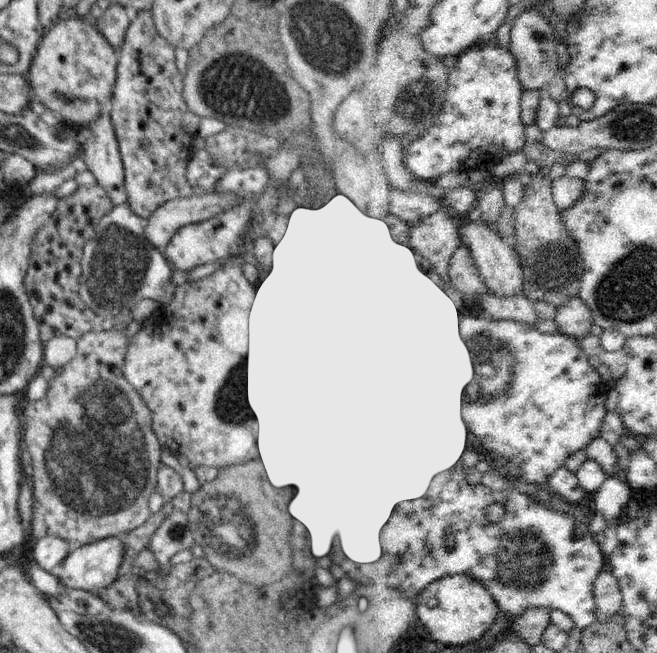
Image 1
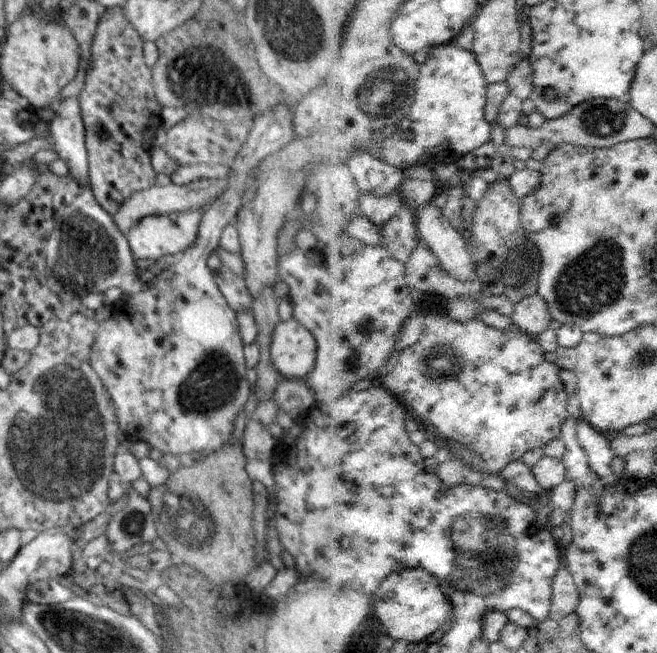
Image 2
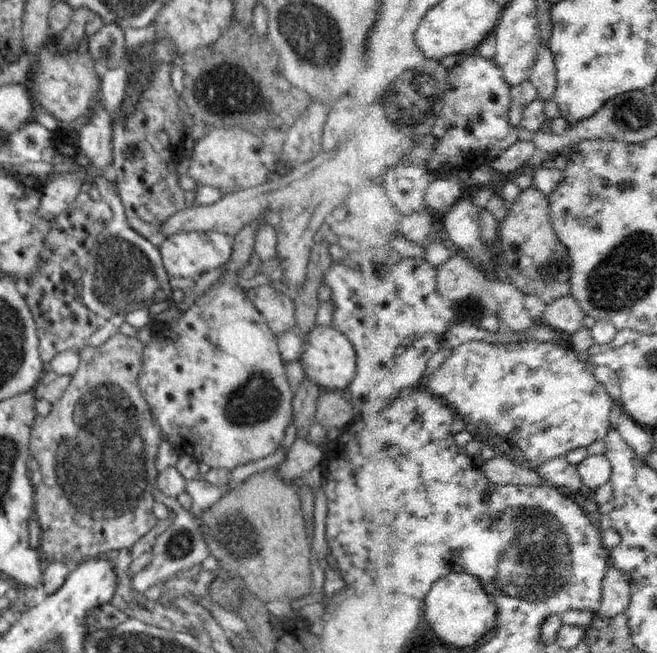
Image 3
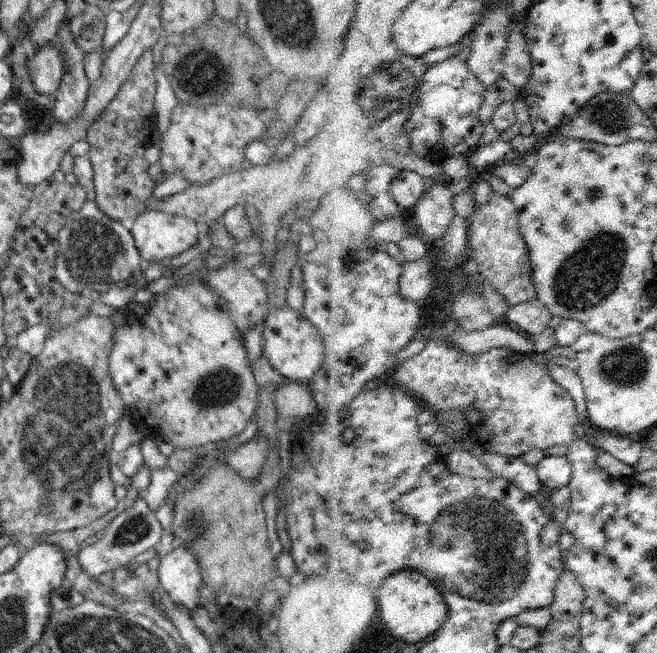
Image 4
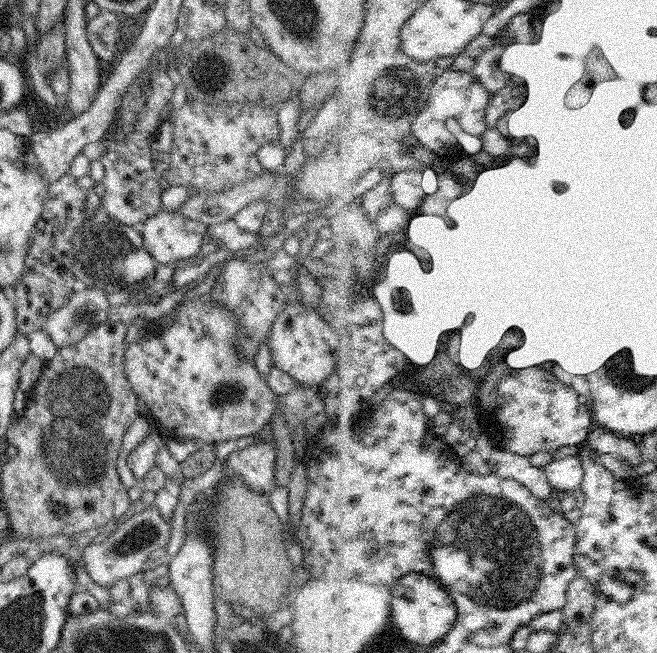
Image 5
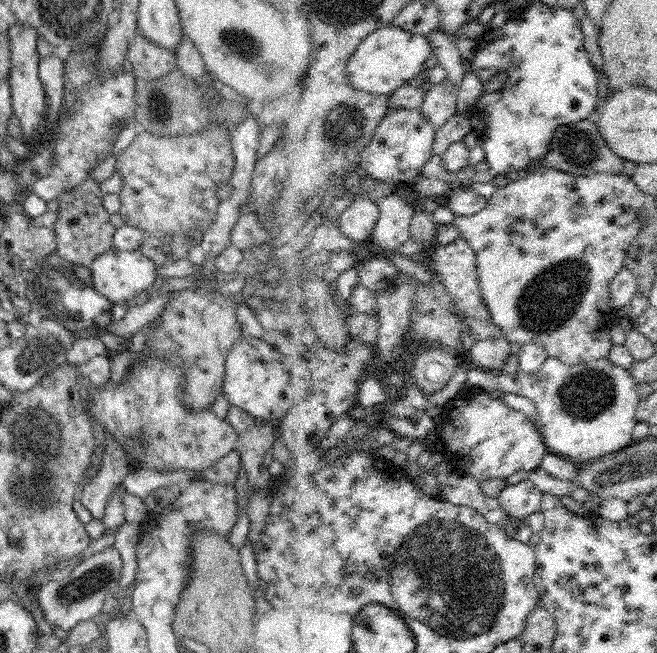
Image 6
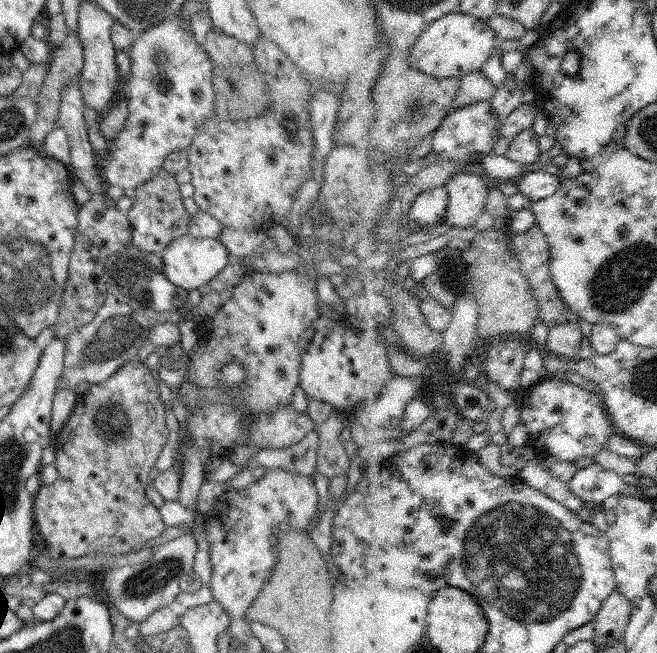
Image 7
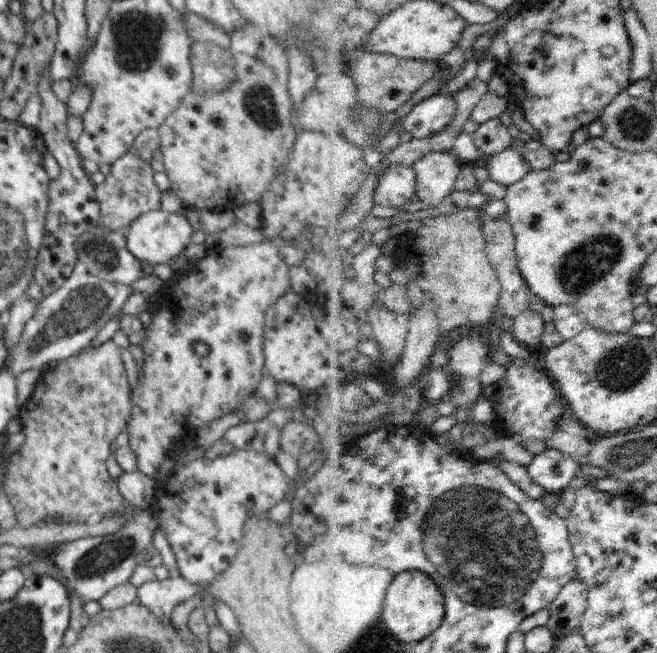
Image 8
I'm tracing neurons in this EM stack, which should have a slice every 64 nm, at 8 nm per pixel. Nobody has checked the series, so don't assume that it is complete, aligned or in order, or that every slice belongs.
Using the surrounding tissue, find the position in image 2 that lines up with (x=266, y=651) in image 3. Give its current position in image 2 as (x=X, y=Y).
(x=215, y=637)

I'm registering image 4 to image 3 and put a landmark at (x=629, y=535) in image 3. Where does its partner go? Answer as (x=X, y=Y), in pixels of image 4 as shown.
(x=583, y=538)

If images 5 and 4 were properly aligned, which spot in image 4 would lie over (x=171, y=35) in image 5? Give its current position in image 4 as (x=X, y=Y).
(x=162, y=33)

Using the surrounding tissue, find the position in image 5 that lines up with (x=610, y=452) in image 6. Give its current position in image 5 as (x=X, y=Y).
(x=654, y=426)

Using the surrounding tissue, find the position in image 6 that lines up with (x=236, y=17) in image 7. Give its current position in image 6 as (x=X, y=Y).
(x=165, y=31)

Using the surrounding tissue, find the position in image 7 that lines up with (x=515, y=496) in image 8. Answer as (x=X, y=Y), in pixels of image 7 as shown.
(x=556, y=511)

